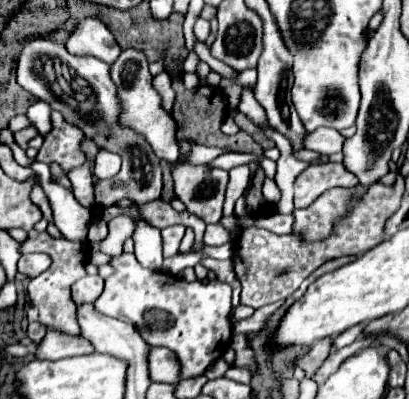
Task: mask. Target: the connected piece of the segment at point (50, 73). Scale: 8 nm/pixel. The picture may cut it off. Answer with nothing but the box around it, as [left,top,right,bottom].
[18,38,163,208]

